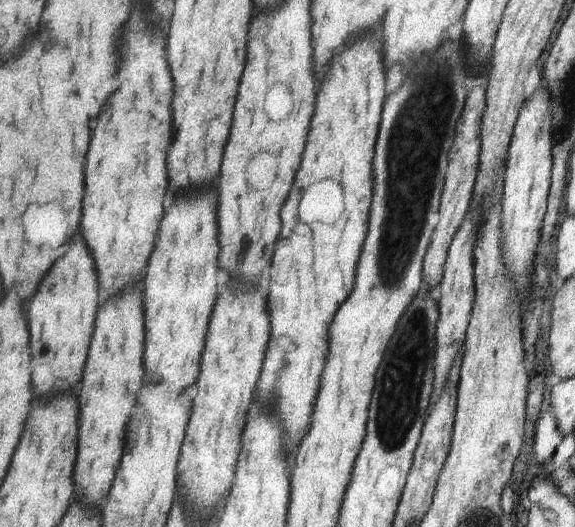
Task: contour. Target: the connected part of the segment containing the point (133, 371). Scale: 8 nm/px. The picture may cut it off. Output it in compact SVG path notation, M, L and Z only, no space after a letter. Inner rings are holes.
M144 279L132 290L114 298L104 298L97 316L90 343L88 362L79 387L80 434L78 434L78 470L76 500L86 508L96 509L96 502L108 496L125 453L130 412L138 400L138 392L146 383L144 354L146 346L146 315L144 310Z

